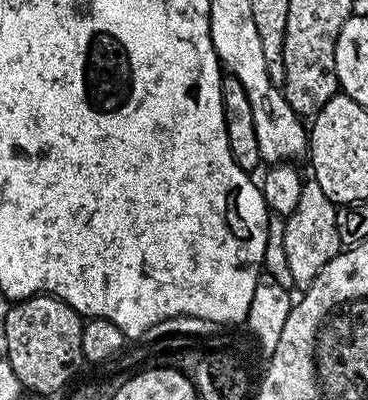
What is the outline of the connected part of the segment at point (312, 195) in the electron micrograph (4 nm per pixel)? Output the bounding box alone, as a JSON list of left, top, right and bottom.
[284,180,344,288]

